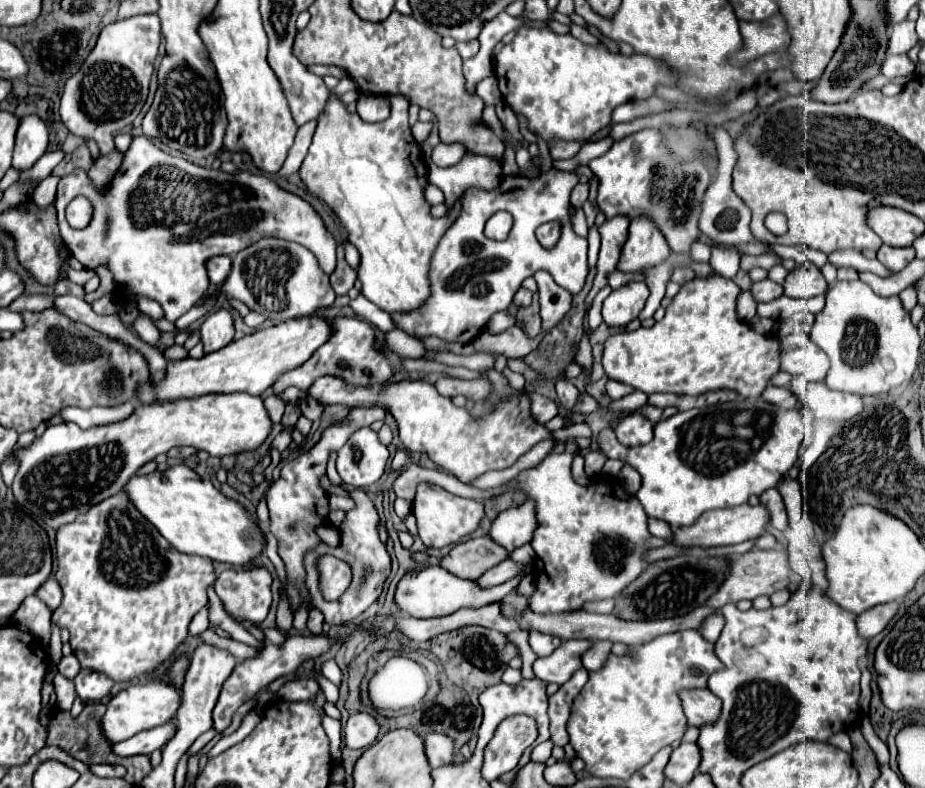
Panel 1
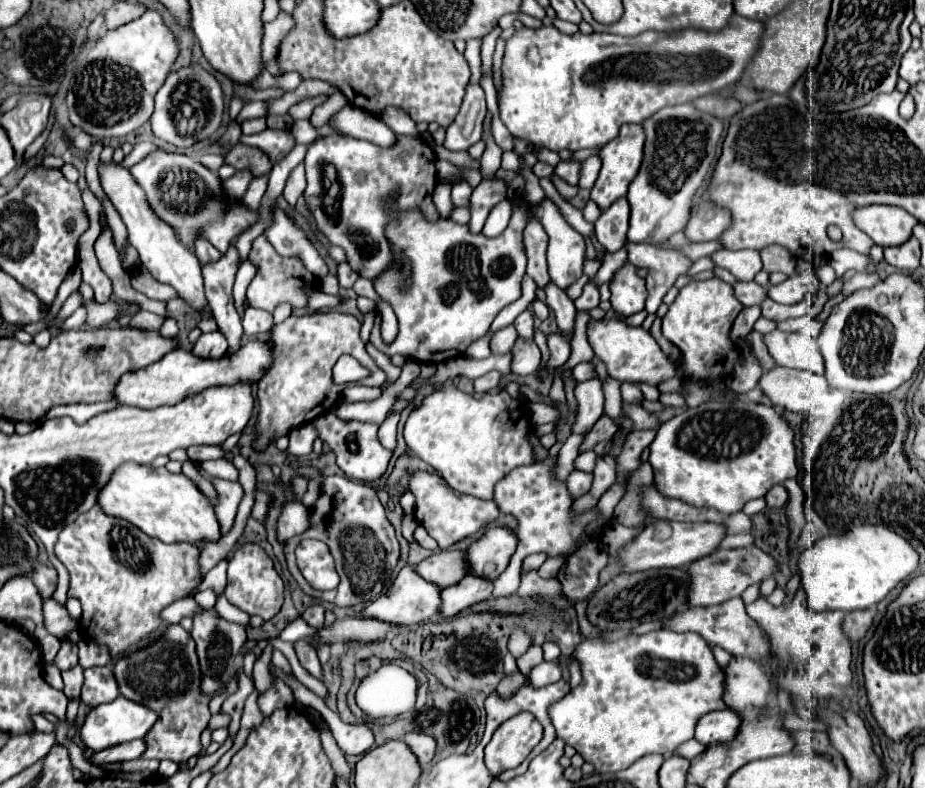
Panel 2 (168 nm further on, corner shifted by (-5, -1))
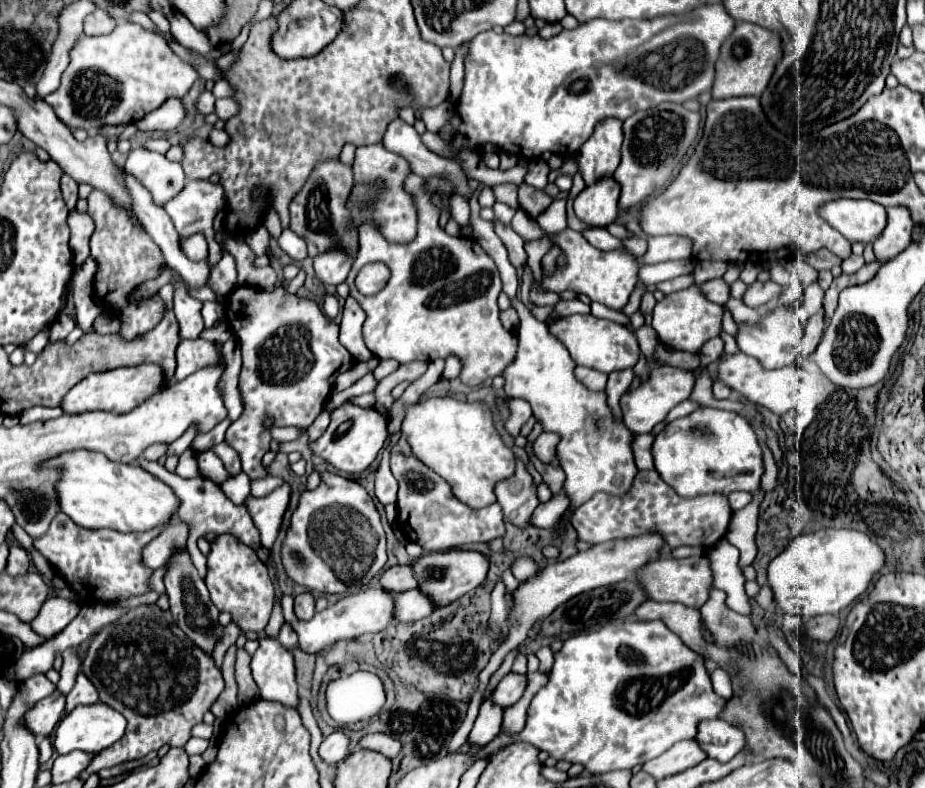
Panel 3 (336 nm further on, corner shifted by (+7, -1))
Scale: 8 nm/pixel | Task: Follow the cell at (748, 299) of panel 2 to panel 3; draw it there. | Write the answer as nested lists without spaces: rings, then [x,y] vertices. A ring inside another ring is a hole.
[[[716,278],[702,284],[702,292],[706,292],[708,300],[714,300],[716,304],[722,304],[722,306],[730,300],[730,284],[726,284],[724,278]]]

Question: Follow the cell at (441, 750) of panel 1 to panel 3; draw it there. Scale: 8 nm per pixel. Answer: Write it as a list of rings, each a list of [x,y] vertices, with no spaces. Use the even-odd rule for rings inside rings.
[[[368,734],[360,740],[360,746],[376,750],[388,758],[396,758],[402,752],[402,742],[394,740],[390,734]]]

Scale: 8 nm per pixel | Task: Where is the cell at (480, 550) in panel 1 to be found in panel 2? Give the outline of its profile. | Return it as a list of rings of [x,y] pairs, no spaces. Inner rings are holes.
[[[444,550],[432,554],[416,564],[414,572],[418,572],[418,576],[424,580],[430,580],[430,584],[438,584],[438,588],[458,584],[466,576],[466,562],[462,554],[464,552],[460,550]]]

